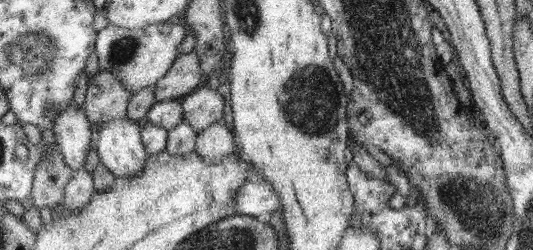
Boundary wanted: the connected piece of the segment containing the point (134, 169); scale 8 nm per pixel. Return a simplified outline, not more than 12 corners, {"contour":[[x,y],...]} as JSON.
{"contour":[[138,122],[103,123],[97,153],[115,178],[146,167]]}

